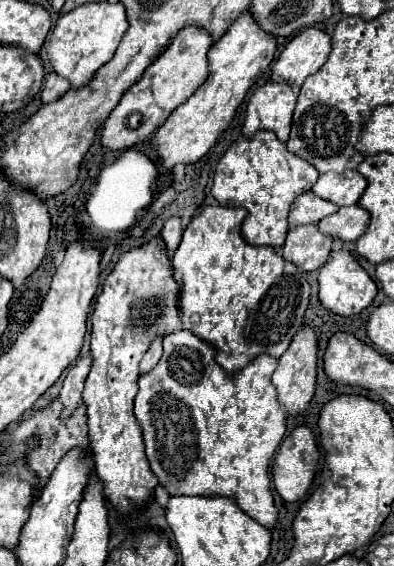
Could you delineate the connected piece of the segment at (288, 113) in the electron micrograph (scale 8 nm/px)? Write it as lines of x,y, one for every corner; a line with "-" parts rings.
283,82
263,84
249,98
245,122
241,128
243,136
251,138
259,130
271,130
277,134
281,142
287,142
295,102
297,96
289,84

